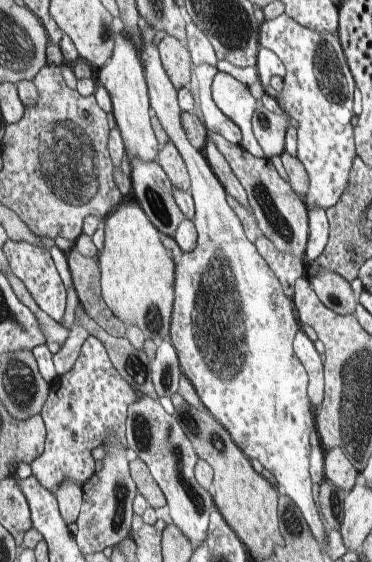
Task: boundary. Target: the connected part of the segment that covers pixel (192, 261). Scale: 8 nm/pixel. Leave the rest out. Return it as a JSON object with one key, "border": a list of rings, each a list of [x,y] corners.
{"border":[[[143,19],[141,21],[143,51],[139,54],[145,71],[151,112],[154,113],[169,139],[185,161],[191,179],[191,193],[195,203],[195,224],[198,233],[197,247],[191,253],[183,253],[177,259],[176,302],[173,303],[173,321],[170,323],[170,340],[180,360],[180,370],[210,414],[226,428],[232,440],[249,459],[260,461],[273,474],[283,494],[291,497],[301,509],[305,521],[321,545],[327,543],[323,518],[315,505],[309,477],[309,433],[315,427],[311,415],[312,401],[307,397],[307,372],[295,353],[293,339],[299,325],[293,315],[293,301],[283,295],[283,285],[273,275],[265,259],[257,253],[256,244],[249,241],[241,219],[226,200],[227,189],[212,170],[208,158],[188,138],[184,130],[183,109],[179,103],[179,91],[172,84],[160,51],[155,45],[154,31]]]}

